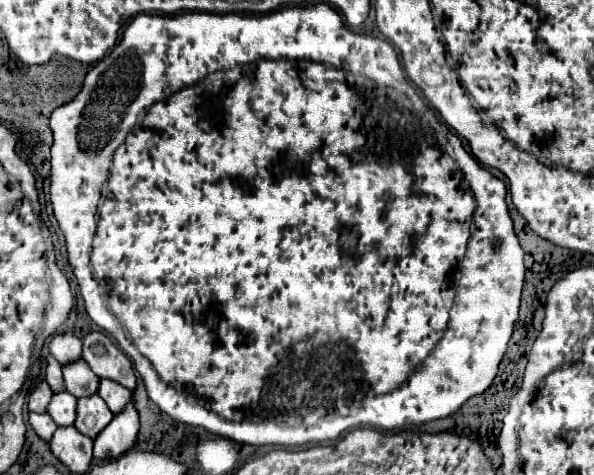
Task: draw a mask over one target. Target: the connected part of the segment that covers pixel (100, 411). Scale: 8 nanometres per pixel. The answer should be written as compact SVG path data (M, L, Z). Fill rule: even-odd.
M95 394L89 398L81 398L77 402L77 420L75 420L75 428L89 436L95 438L101 428L105 428L109 422L113 420L111 410L107 408L107 404Z

